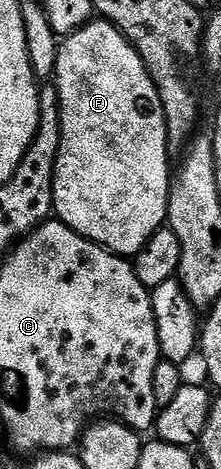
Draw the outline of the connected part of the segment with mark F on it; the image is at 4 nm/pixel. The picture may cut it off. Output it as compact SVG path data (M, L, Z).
M94 19L86 27L82 27L74 35L63 38L60 41L58 51L58 63L56 64L56 75L54 78L56 90L60 93L60 118L62 119L62 143L56 153L56 166L54 167L54 183L52 184L52 207L55 216L68 225L79 237L85 237L96 245L101 245L110 253L125 259L135 258L142 247L158 232L165 228L168 220L168 192L172 190L173 170L168 169L168 128L164 122L164 112L158 91L154 87L152 77L148 74L148 68L142 63L138 51L111 23L103 19Z

